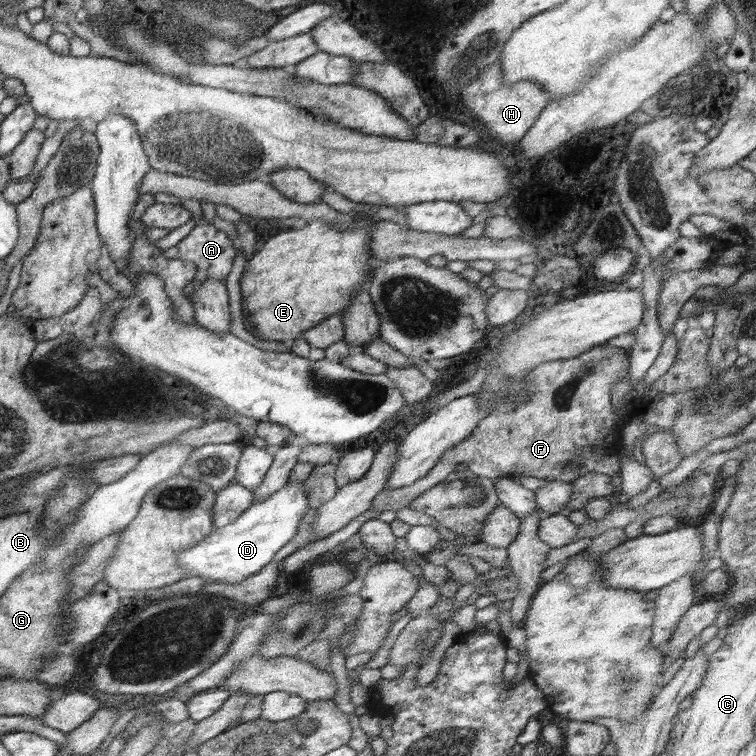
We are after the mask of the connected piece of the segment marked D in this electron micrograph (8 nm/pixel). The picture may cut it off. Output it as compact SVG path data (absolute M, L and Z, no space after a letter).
M287 482L280 491L253 503L237 520L212 530L204 541L182 553L180 567L187 576L200 576L209 583L235 584L260 572L294 538L301 520L310 509L305 485L306 482Z

